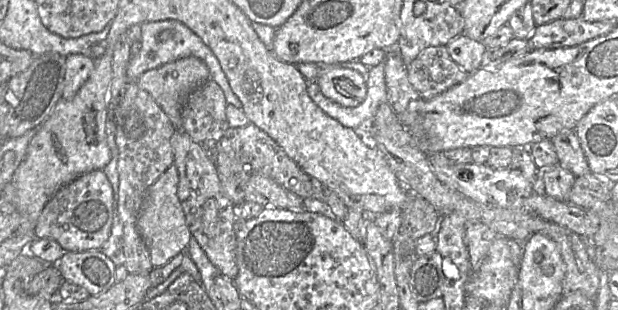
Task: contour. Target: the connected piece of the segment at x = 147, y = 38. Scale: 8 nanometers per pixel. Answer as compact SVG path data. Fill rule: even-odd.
M163 20L155 22L145 22L140 25L141 28L141 48L136 56L132 56L129 60L126 76L129 80L138 79L144 72L156 69L164 64L174 62L178 59L194 56L202 60L208 67L210 79L216 82L222 89L226 102L232 104L237 109L242 108L240 100L232 92L226 75L222 71L218 59L209 49L207 45L187 26L178 20ZM164 30L172 30L173 36L166 40L160 41L159 34Z

